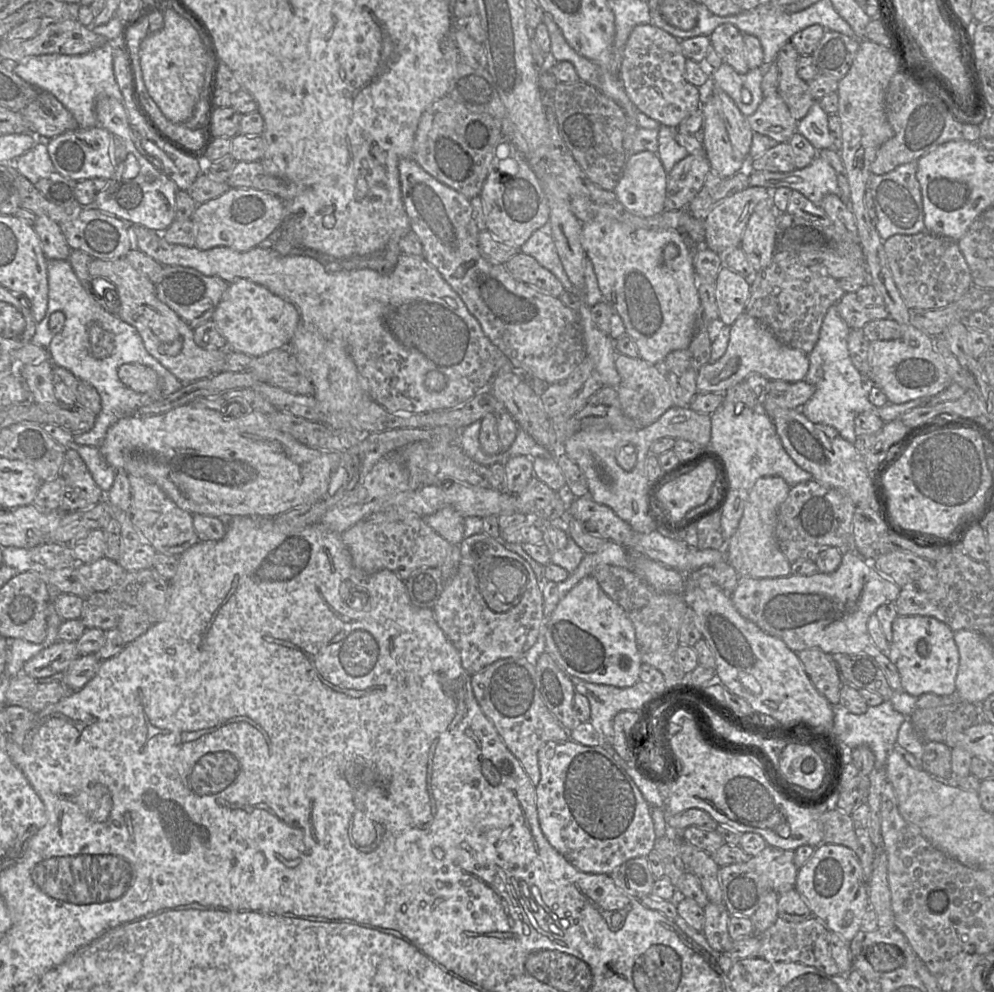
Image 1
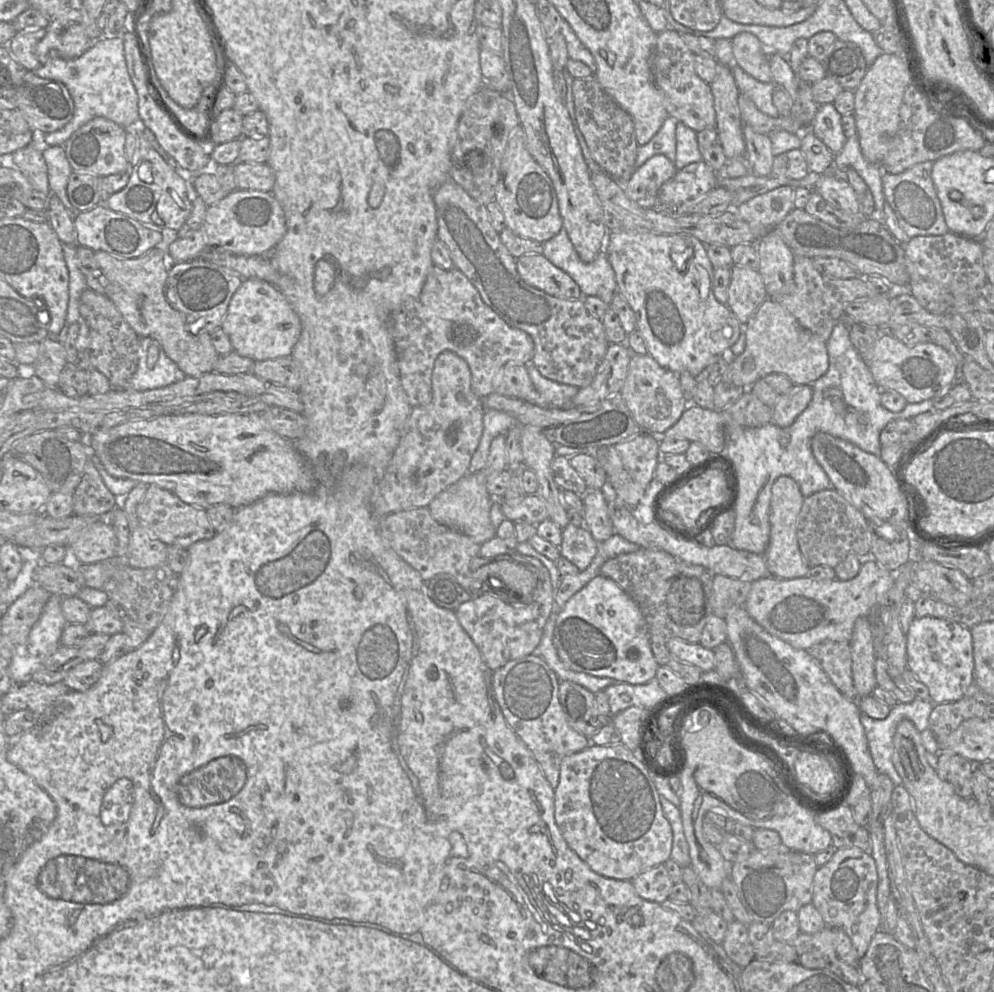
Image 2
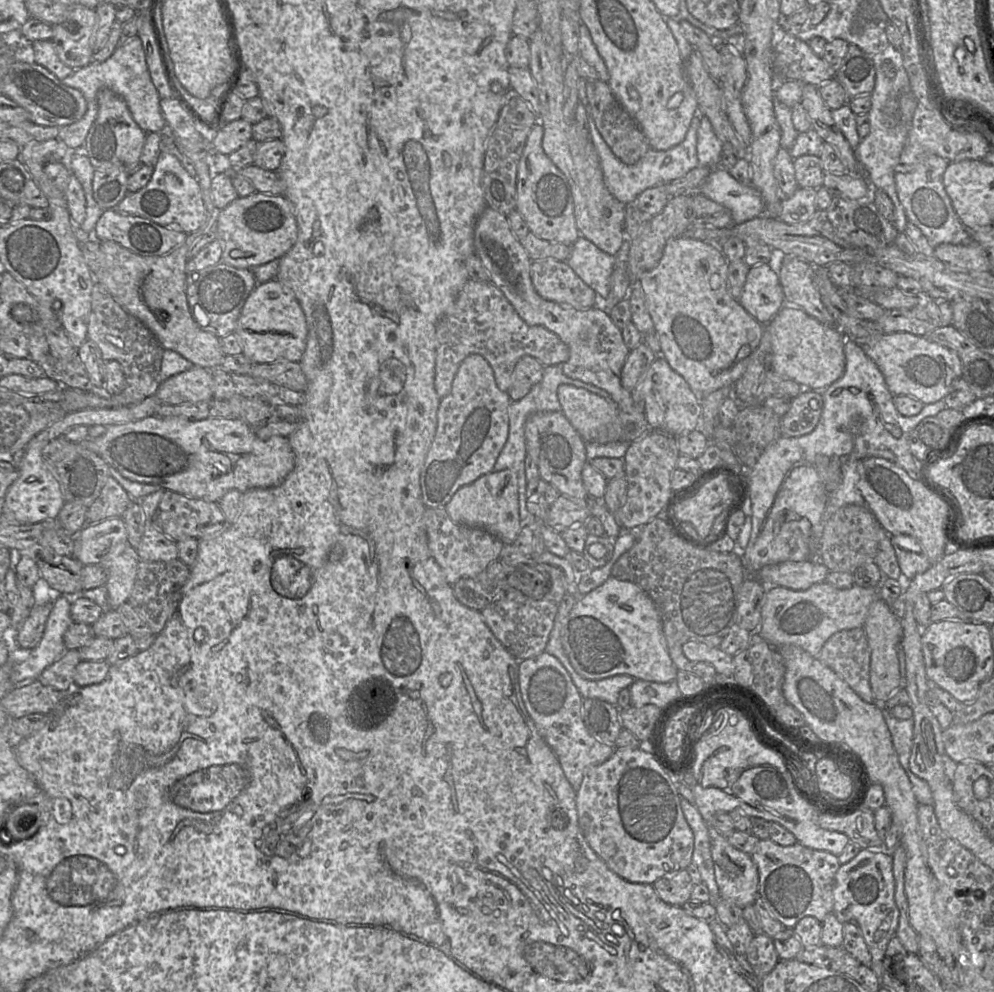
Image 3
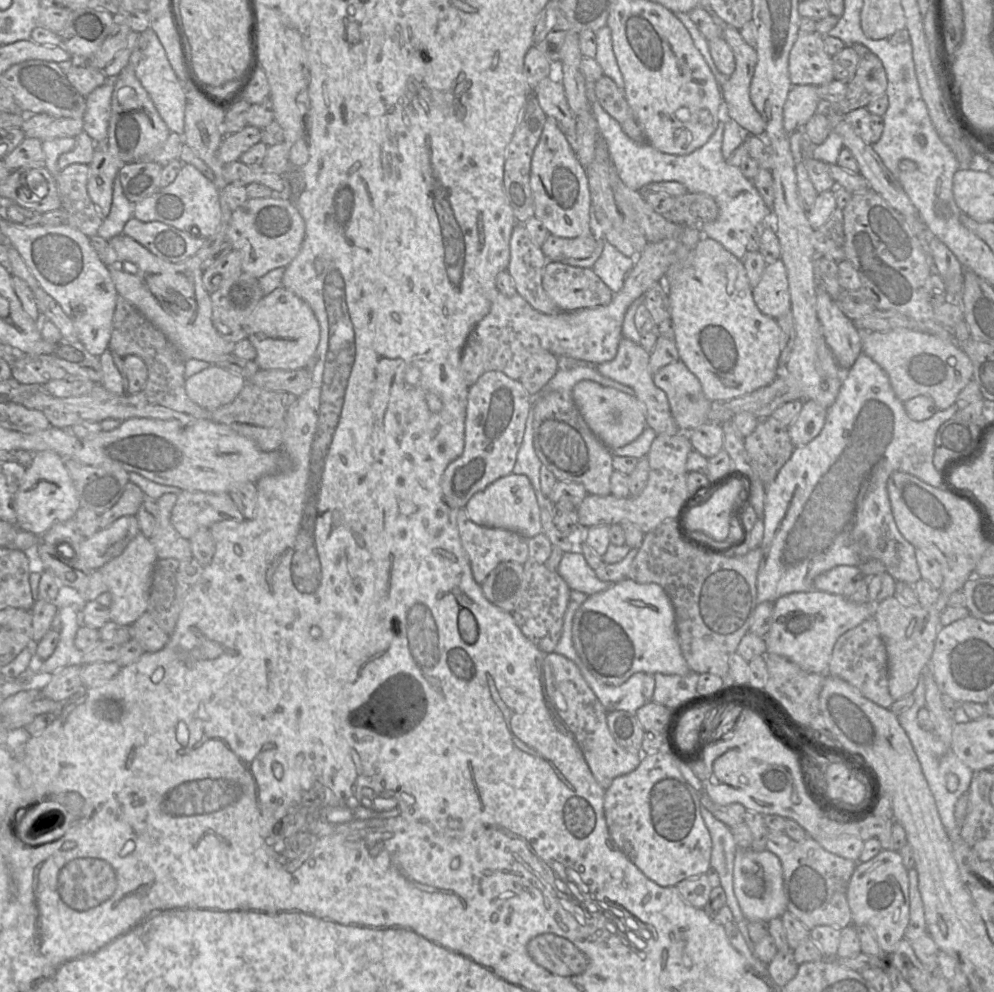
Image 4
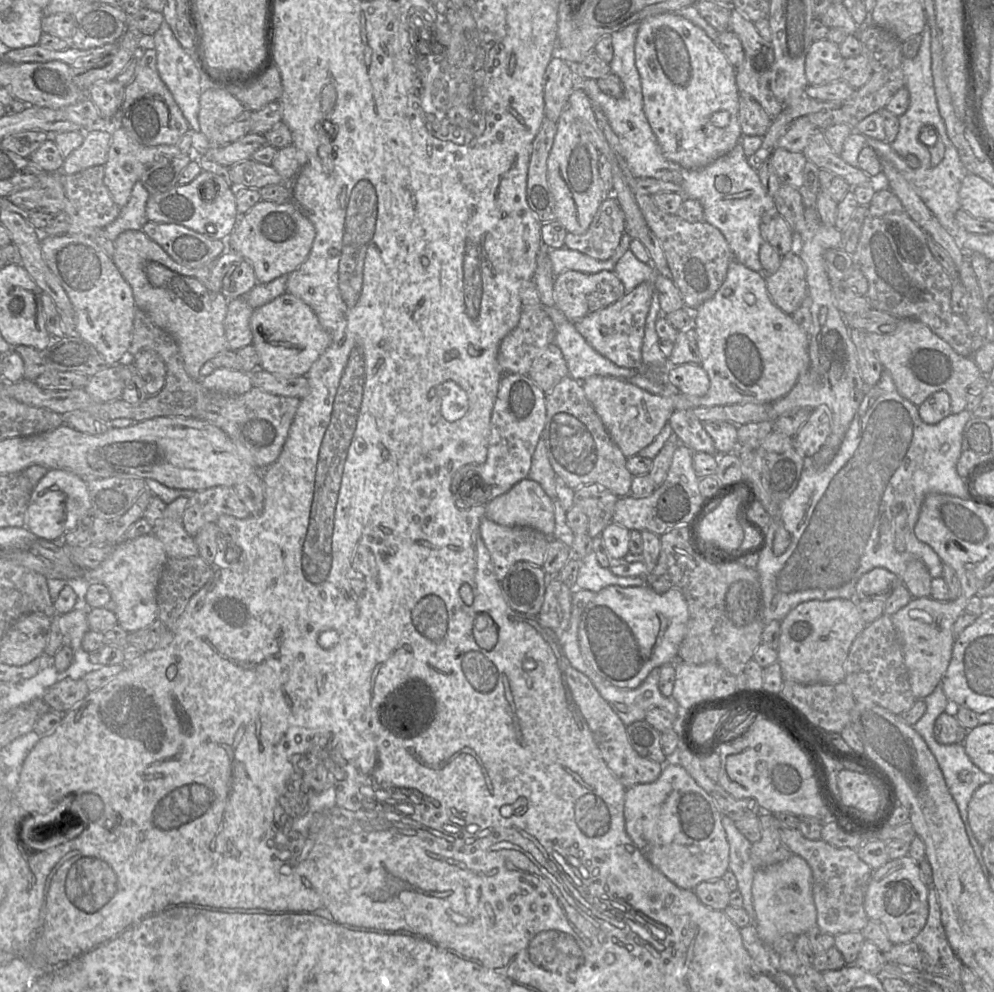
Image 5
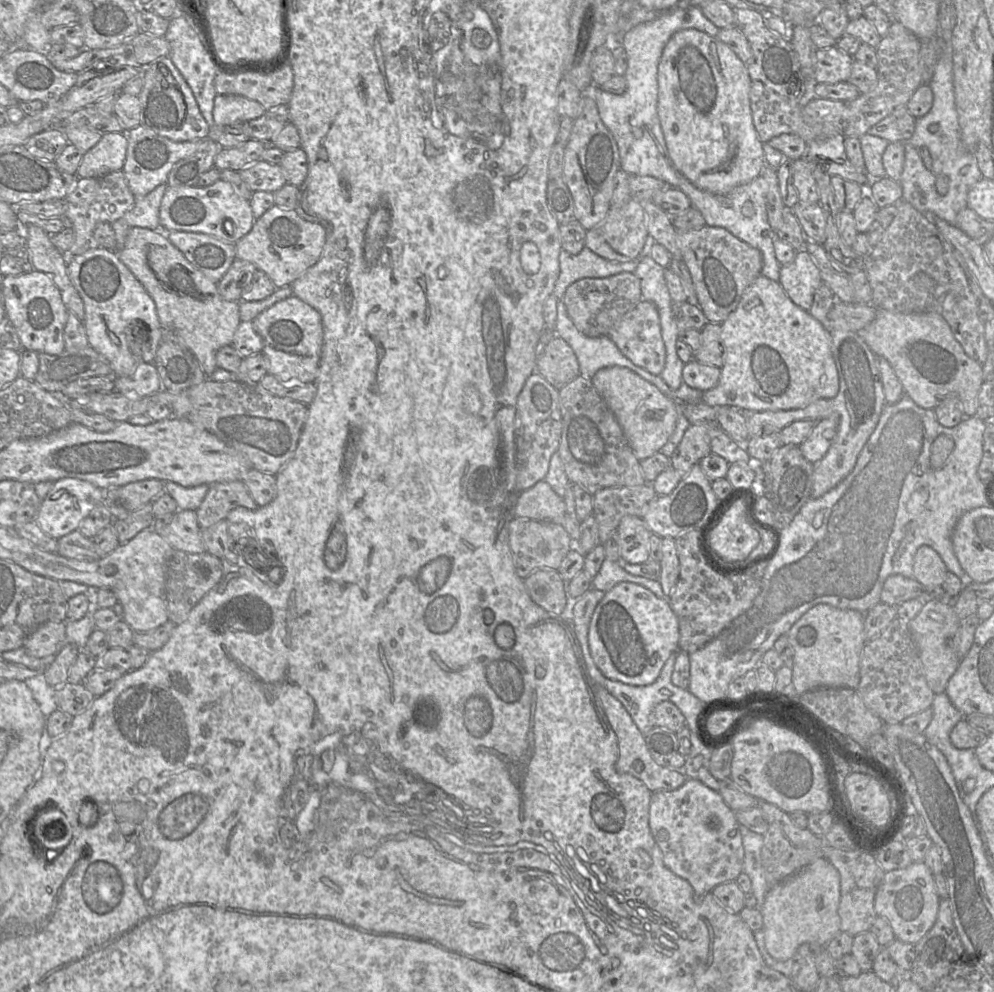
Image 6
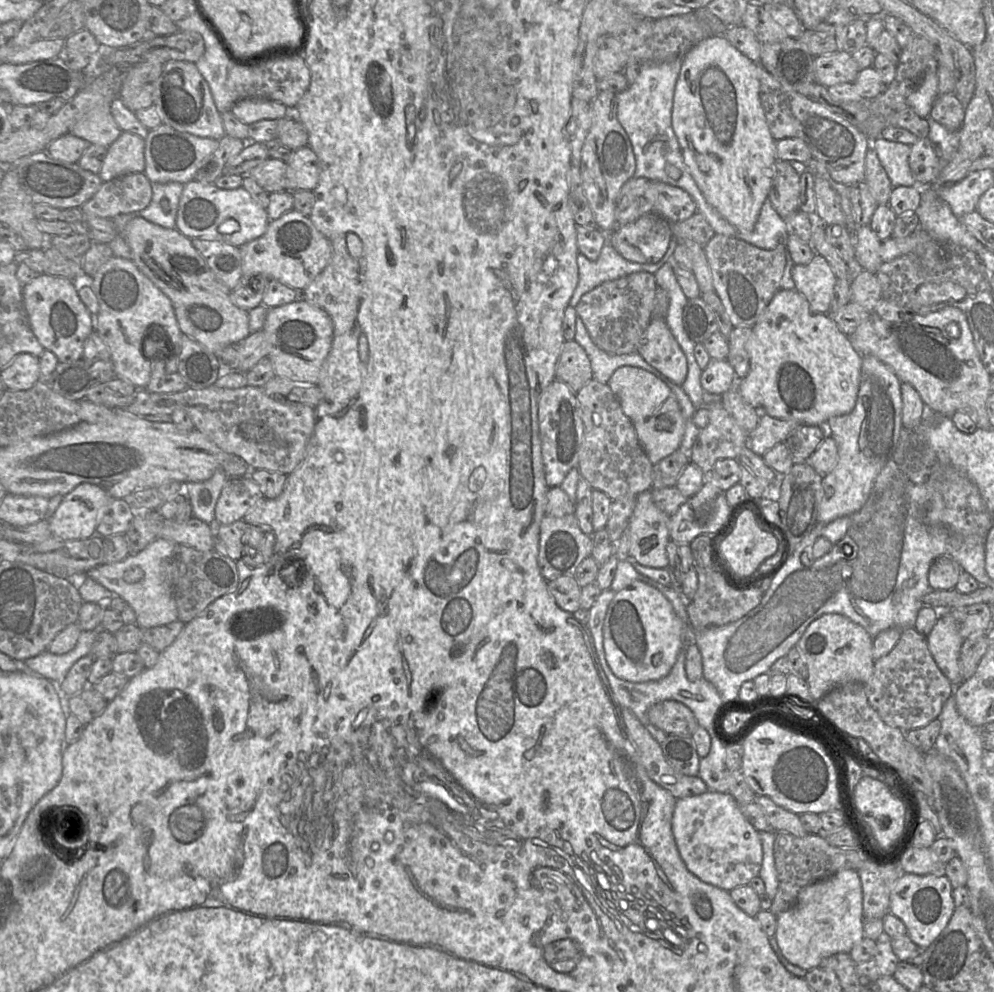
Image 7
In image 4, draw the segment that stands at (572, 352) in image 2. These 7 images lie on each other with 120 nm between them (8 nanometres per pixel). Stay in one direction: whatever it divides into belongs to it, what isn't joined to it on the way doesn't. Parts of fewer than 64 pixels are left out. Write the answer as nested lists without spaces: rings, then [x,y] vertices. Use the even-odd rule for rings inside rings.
[[[516,224],[510,239],[510,260],[506,271],[513,278],[517,293],[535,310],[552,315],[560,312],[542,285],[547,259],[534,244],[523,224]],[[623,337],[619,343],[616,356],[608,361],[594,365],[596,370],[605,377],[615,380],[634,390],[634,395],[643,403],[646,413],[647,427],[657,434],[686,434],[677,425],[669,405],[666,393],[657,387],[653,381],[653,373],[649,368],[650,352],[641,345]]]

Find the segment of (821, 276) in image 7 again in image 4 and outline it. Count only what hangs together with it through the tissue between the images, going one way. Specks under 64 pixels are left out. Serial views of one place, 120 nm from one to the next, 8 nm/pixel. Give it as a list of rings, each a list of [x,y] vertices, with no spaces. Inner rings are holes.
[[[781,259],[767,264],[759,283],[753,287],[753,298],[764,314],[775,319],[791,309],[788,276]]]

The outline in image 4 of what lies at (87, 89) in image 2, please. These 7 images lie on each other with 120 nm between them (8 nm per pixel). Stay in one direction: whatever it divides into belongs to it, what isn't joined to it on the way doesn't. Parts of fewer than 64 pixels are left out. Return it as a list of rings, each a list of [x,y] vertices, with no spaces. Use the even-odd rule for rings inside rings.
[[[142,33],[136,48],[141,50],[141,59],[135,69],[137,78],[150,95],[169,130],[182,135],[185,123],[186,93],[182,82],[178,79],[168,60],[164,47],[158,38],[149,38],[149,43],[146,46],[145,33]],[[106,78],[106,83],[95,89],[86,97],[87,108],[82,119],[83,131],[95,142],[106,139],[111,100],[114,89],[113,79]]]

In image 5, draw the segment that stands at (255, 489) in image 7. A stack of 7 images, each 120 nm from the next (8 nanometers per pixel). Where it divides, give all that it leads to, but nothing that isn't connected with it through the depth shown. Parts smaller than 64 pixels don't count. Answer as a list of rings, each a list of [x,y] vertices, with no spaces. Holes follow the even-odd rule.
[[[217,486],[195,491],[188,498],[183,513],[183,526],[195,536],[207,523],[216,522],[221,515],[245,519],[250,513],[235,491],[235,487]]]

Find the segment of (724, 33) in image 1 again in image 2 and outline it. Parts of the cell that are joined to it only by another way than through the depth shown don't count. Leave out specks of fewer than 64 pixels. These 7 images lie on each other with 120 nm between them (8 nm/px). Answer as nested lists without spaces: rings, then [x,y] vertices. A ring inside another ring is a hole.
[[[741,32],[731,42],[735,65],[756,80],[773,82],[768,51],[756,36]]]

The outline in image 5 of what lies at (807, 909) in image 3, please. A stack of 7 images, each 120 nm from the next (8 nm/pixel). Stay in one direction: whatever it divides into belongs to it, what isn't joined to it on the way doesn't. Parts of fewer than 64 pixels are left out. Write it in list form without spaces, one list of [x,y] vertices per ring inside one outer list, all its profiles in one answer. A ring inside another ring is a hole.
[[[779,822],[778,830],[783,844],[793,855],[802,857],[811,868],[812,894],[816,910],[816,929],[831,935],[860,932],[869,922],[869,918],[864,910],[864,897],[874,870],[860,859],[855,848],[838,848],[822,839],[807,839],[797,829],[782,826]]]

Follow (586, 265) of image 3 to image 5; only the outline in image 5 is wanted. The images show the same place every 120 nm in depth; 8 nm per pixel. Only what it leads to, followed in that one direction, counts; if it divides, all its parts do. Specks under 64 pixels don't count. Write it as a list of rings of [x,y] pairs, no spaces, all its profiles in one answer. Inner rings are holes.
[[[628,249],[617,261],[613,270],[627,292],[646,281],[654,281],[657,275],[653,265],[641,262]]]

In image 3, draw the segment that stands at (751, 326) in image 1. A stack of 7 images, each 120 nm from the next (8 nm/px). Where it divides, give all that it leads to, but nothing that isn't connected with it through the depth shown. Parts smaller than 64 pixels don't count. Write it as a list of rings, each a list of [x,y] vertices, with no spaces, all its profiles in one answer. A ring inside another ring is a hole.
[[[786,303],[766,324],[771,355],[769,370],[798,382],[803,389],[821,389],[837,381],[845,370],[846,338],[834,327],[826,326],[796,305]]]

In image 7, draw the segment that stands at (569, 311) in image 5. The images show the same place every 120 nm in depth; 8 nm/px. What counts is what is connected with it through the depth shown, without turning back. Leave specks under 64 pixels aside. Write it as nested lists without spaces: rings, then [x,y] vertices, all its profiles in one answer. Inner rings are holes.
[[[633,273],[598,285],[585,293],[574,308],[600,349],[616,355],[637,353],[645,330],[656,317],[655,300],[658,289],[654,274]]]

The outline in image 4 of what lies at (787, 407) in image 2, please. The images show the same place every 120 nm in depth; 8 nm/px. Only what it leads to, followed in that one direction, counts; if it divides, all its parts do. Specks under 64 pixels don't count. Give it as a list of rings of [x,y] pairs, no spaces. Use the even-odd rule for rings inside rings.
[[[804,400],[803,407],[791,425],[787,427],[794,447],[811,442],[824,427],[827,409],[814,400]]]

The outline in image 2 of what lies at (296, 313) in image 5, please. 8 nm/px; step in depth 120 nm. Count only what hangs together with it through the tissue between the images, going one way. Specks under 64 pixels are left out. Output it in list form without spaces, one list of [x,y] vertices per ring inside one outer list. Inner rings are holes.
[[[255,278],[243,280],[232,296],[220,327],[229,337],[233,351],[253,361],[291,356],[302,325],[300,318],[274,285]]]

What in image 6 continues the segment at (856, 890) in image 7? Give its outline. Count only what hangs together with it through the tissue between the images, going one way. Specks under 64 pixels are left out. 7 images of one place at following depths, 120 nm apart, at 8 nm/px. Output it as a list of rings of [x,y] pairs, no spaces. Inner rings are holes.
[[[817,858],[805,868],[771,888],[761,907],[765,947],[779,961],[791,961],[803,943],[824,946],[840,933],[840,875],[825,858]]]

